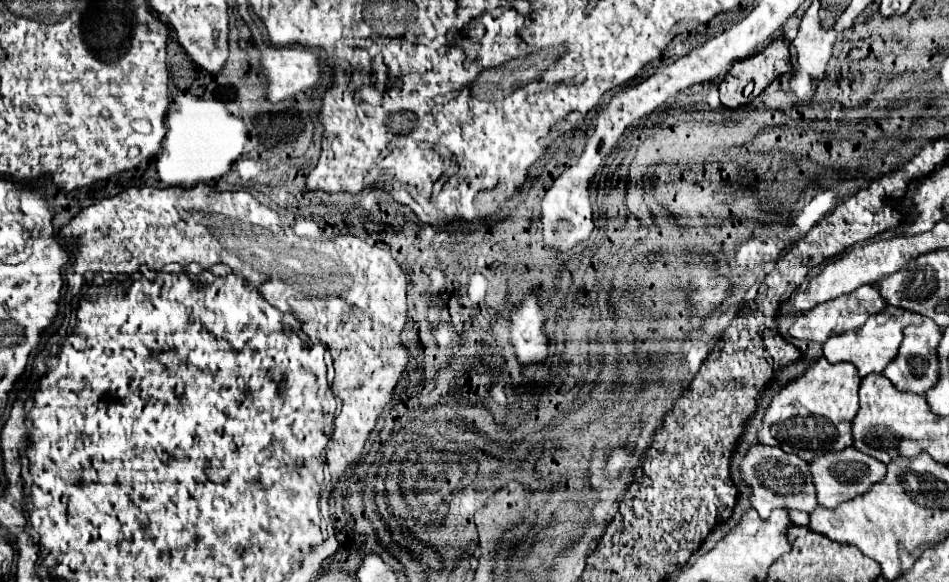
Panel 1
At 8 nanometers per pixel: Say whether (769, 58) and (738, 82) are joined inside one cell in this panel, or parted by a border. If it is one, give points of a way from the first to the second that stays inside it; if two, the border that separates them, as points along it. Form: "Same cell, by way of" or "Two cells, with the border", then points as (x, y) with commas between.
Same cell, by way of (763, 69), (748, 74), (739, 83)

